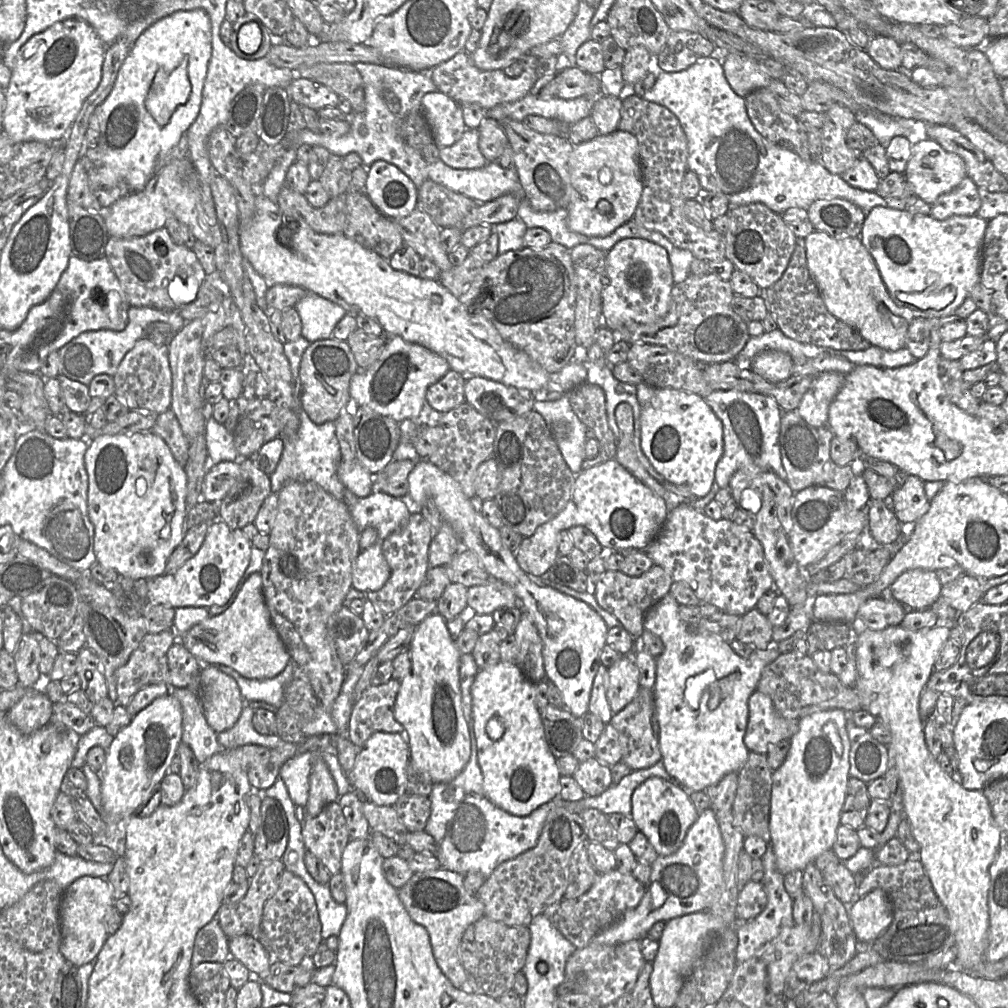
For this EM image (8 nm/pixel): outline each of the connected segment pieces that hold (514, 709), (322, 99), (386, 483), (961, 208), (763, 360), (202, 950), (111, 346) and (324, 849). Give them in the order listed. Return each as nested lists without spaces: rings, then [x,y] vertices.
[[[500,661],[491,668],[480,669],[471,686],[473,734],[476,739],[478,764],[483,774],[485,795],[499,808],[526,816],[540,805],[559,797],[560,773],[556,757],[545,739],[540,711],[536,707],[536,684],[515,663]]]
[[[297,74],[287,90],[291,99],[299,106],[316,111],[325,107],[337,107],[340,100],[340,96],[327,86],[301,78]]]
[[[415,452],[410,458],[393,461],[373,476],[373,490],[380,490],[397,498],[406,499],[409,491],[408,477],[418,461]]]
[[[966,176],[957,187],[931,204],[930,216],[938,220],[956,215],[972,216],[976,215],[980,204],[977,185]]]
[[[765,350],[753,358],[750,369],[765,380],[778,383],[792,376],[793,360],[784,352]]]
[[[213,919],[201,928],[195,938],[191,968],[201,963],[224,963],[230,957],[228,938],[221,926]]]
[[[131,306],[128,310],[128,323],[124,330],[93,330],[83,332],[58,352],[59,373],[65,377],[89,385],[99,374],[114,376],[123,358],[145,335],[145,328],[152,322],[164,322],[171,326],[174,334],[178,333],[187,322],[179,315],[179,310],[158,310],[152,307]]]
[[[329,803],[316,817],[302,821],[301,832],[306,850],[320,859],[331,875],[340,874],[342,854],[351,840],[342,807]]]

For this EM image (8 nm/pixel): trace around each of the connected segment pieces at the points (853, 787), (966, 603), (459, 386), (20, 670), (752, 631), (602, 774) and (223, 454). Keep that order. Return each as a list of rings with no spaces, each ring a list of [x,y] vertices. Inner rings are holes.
[[[850,777],[840,812],[840,823],[855,830],[865,827],[865,819],[871,801],[867,783],[858,778]]]
[[[965,573],[942,586],[941,596],[961,613],[982,600],[982,584],[978,578]]]
[[[450,370],[426,393],[426,402],[435,412],[447,412],[465,402],[465,380],[460,373]]]
[[[35,632],[24,633],[17,650],[13,653],[19,684],[32,688],[40,679],[41,650]]]
[[[756,608],[741,616],[741,626],[736,640],[751,645],[754,649],[767,649],[772,645],[773,626],[767,615]]]
[[[594,756],[579,763],[572,776],[586,796],[597,796],[612,785],[610,767]]]
[[[213,417],[206,421],[205,437],[209,465],[239,460],[233,433],[229,432],[223,424],[217,422]]]

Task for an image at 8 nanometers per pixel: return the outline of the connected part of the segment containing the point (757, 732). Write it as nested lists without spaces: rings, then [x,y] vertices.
[[[758,689],[749,697],[748,709],[744,743],[750,751],[766,754],[769,746],[790,739],[799,729],[800,719],[781,716],[771,698]]]

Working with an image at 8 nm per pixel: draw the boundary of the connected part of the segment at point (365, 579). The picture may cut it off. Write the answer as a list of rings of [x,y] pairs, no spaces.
[[[382,541],[361,550],[352,564],[352,587],[362,592],[377,591],[389,578],[389,566],[383,555]]]

